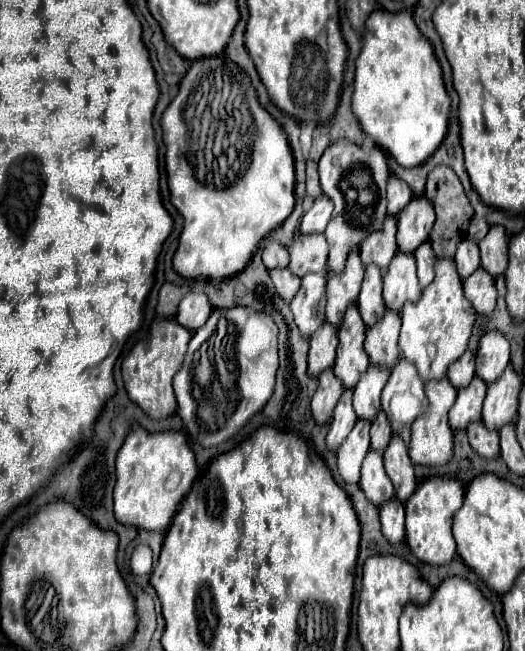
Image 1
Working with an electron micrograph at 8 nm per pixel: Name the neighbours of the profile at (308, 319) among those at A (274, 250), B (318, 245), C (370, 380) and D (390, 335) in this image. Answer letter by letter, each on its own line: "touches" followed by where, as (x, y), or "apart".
A: apart
B: touches (312, 272)
C: apart
D: apart

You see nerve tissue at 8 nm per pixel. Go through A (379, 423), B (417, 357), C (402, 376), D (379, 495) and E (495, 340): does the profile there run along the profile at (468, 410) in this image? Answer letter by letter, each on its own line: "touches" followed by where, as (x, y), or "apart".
A: apart
B: apart
C: apart
D: apart
E: touches (481, 378)

